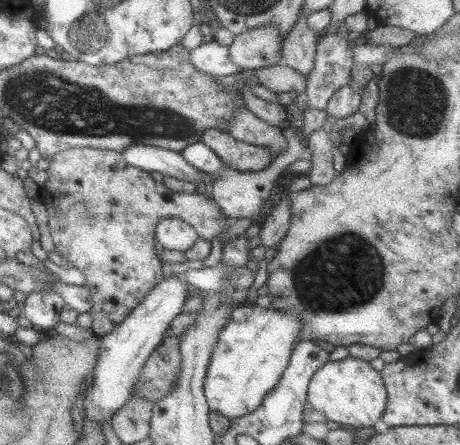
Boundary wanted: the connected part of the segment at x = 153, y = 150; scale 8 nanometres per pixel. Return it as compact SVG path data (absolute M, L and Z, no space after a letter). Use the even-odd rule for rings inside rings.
M136 144L136 145L128 145L128 148L124 149L122 153L123 153L123 157L125 159L127 159L127 162L131 163L132 166L141 168L142 170L146 170L150 173L151 172L160 172L160 174L163 174L163 175L173 176L173 177L176 177L176 178L179 178L179 179L182 179L182 180L186 179L186 180L189 180L189 181L192 181L192 182L195 182L195 183L202 179L202 180L204 180L204 182L208 183L208 181L205 181L204 175L200 174L201 170L198 170L197 168L194 168L194 166L192 166L191 164L188 164L188 161L179 152L171 151L171 150L168 150L167 148L155 147L155 146L152 146L152 145Z

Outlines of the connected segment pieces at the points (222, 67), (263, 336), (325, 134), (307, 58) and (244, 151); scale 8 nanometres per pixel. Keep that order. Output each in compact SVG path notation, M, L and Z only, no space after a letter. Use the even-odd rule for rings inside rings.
M213 40L190 50L190 62L196 70L210 74L210 76L234 75L242 68L238 68L238 64L230 60L228 53L230 53L228 46Z
M234 306L228 322L220 331L218 345L212 352L204 378L204 393L210 410L232 419L246 416L261 407L264 398L275 388L289 366L301 324L298 318L290 316L286 310L276 310L274 306Z
M329 128L316 130L308 138L312 168L306 174L312 185L327 185L334 180L337 171L333 163L333 143Z
M303 8L282 44L284 64L294 68L296 72L302 72L304 77L308 77L314 68L319 40L319 35L308 26L308 14L309 12Z
M208 128L201 137L201 142L208 145L217 155L240 172L260 172L270 165L272 160L272 149L250 145L235 139L230 134Z

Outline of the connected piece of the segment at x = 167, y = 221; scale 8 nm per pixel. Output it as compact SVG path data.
M162 218L156 224L155 237L164 248L180 252L188 250L199 239L194 227L180 218Z

